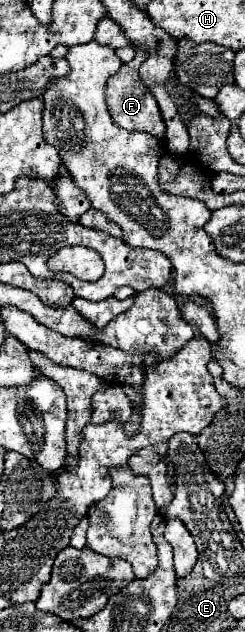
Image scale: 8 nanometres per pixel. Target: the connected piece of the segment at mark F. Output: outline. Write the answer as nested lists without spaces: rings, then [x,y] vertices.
[[[137,45],[134,59],[129,63],[123,63],[121,69],[113,77],[109,77],[107,89],[105,89],[105,101],[107,101],[113,123],[117,123],[121,129],[145,131],[145,133],[155,135],[159,141],[163,141],[165,139],[165,123],[161,119],[157,101],[155,101],[155,97],[151,95],[151,91],[143,85],[143,81],[139,77],[139,67],[147,57],[149,57],[149,51],[145,47]]]

